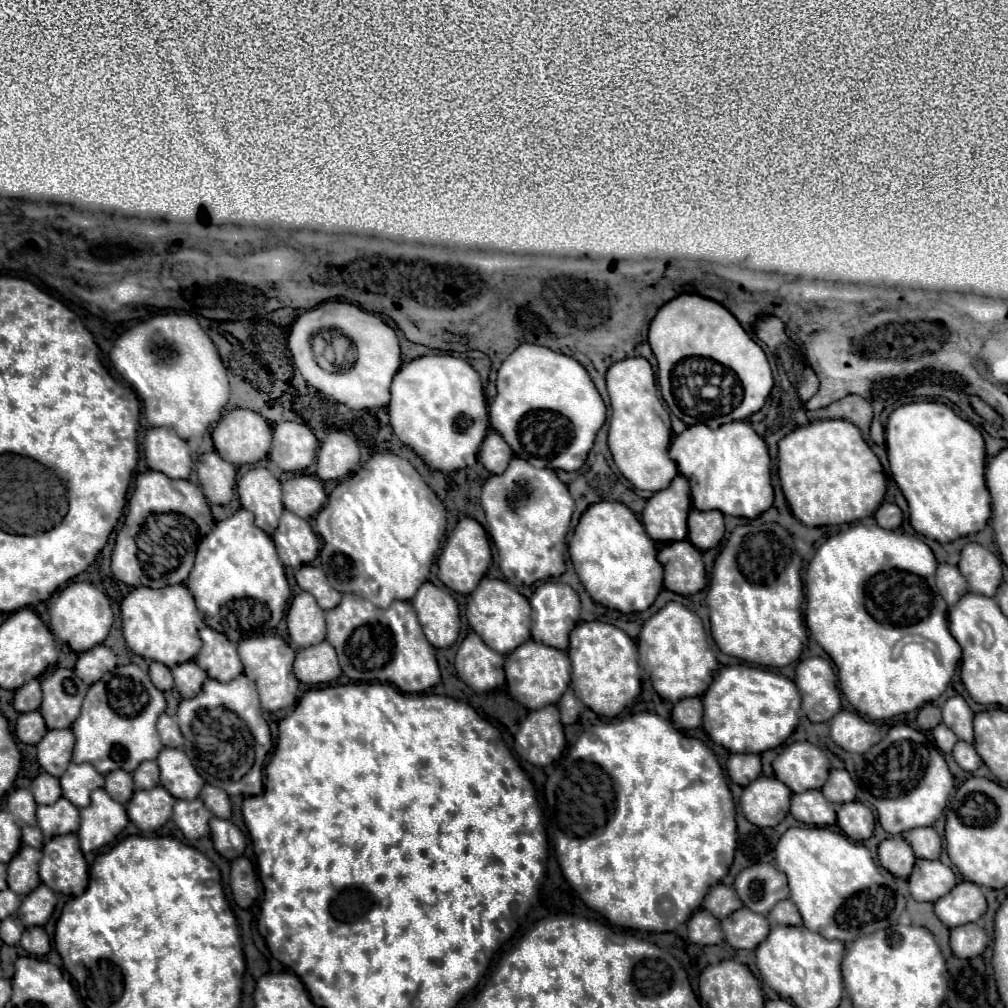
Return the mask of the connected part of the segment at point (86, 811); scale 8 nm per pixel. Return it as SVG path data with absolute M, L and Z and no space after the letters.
M96 789L92 793L92 805L80 809L80 819L78 839L84 853L112 843L128 823L124 805L112 801L104 789Z

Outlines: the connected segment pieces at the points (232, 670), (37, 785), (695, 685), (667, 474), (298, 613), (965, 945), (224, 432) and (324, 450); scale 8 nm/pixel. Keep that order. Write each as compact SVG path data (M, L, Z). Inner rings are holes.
M204 627L200 629L200 639L202 649L194 661L208 673L208 677L228 683L232 681L232 677L238 677L242 673L236 645L230 643L222 633Z
M48 773L38 775L38 777L32 781L30 791L32 791L36 803L44 803L44 805L56 803L56 801L62 797L62 789L60 789L58 779L52 777L52 775L48 775Z
M666 603L644 623L636 643L640 657L646 657L639 662L645 671L639 696L641 702L642 693L652 691L666 703L666 707L670 703L673 709L675 704L672 703L684 697L698 697L706 693L708 685L712 683L714 671L718 669L718 661L708 645L702 619L694 611L690 611L682 603Z
M628 357L610 365L606 373L606 387L612 407L608 447L620 473L644 491L662 491L678 475L676 463L668 455L672 427L666 409L658 399L658 387L650 363L644 357Z
M298 593L288 609L286 615L290 639L298 647L312 647L324 641L326 625L324 625L324 611L318 607L316 599L310 593Z
M966 923L950 931L950 947L956 957L970 959L986 949L988 935L978 923Z
M232 409L222 415L222 419L216 423L212 429L212 441L214 449L224 457L224 461L232 465L246 465L246 463L256 463L264 459L270 451L270 441L272 441L272 427L270 423L258 415L256 411L250 409Z
M332 431L316 457L316 475L320 481L342 479L350 475L360 461L360 449L354 437L344 431Z

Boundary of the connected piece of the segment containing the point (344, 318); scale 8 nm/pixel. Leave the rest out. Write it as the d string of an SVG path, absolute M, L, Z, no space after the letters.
M326 301L302 313L292 323L288 349L306 383L350 409L386 407L390 401L392 377L402 363L394 327L380 315L344 301Z

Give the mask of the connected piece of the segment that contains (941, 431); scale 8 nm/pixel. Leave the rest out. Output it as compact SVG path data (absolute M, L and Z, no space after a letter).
M920 401L898 407L886 425L890 471L910 505L912 527L940 543L978 533L990 519L990 493L984 483L984 439L948 405Z

